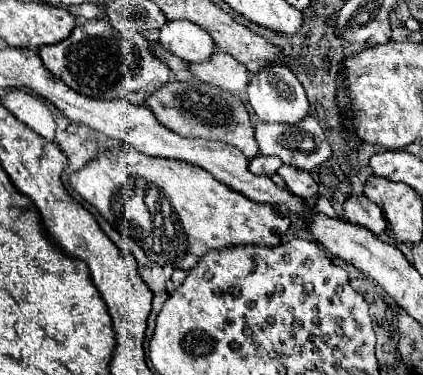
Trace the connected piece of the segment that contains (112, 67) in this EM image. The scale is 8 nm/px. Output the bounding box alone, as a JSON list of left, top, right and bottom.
[38,21,170,105]

